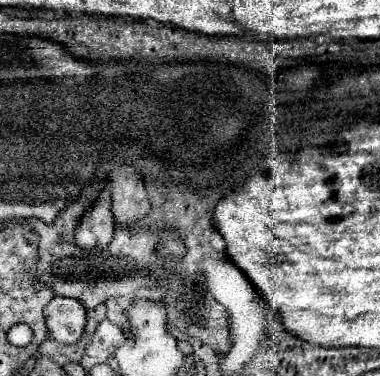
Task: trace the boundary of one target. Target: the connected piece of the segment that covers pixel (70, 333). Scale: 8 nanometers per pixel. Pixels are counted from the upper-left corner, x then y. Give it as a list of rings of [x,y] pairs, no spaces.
[[[54,296],[44,308],[44,318],[50,334],[60,344],[74,344],[82,338],[86,308],[78,300]]]

